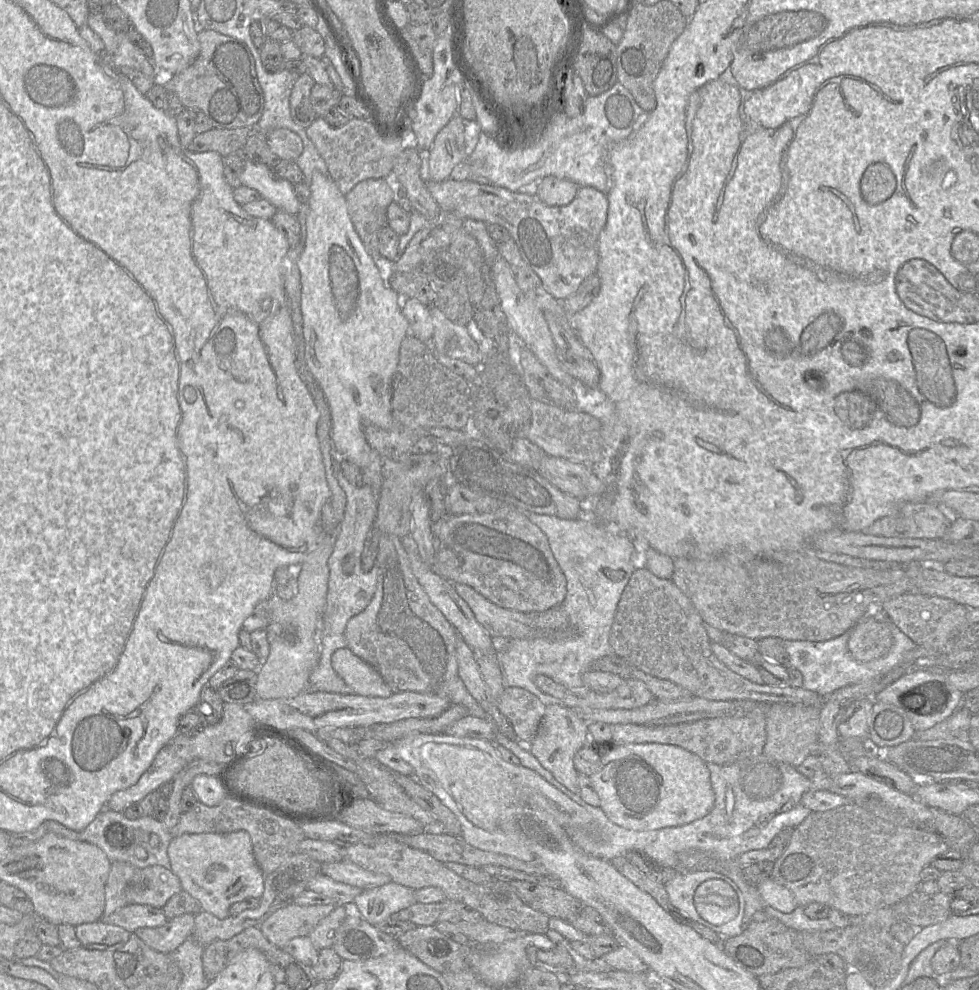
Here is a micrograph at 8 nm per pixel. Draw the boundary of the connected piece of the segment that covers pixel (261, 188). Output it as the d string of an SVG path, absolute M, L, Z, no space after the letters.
M246 161L241 183L259 192L261 198L277 209L292 215L297 215L300 210L301 203L294 194L293 185L263 164Z

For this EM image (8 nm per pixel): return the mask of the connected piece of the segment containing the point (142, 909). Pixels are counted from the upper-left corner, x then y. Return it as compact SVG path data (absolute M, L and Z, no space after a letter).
M127 904L108 916L102 916L100 920L131 933L143 927L159 927L168 921L161 908L143 904Z

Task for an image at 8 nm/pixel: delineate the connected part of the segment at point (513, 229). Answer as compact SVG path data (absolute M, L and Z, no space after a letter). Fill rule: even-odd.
M428 180L426 187L442 211L486 224L499 224L514 240L523 261L539 276L545 290L563 301L582 281L594 274L599 255L597 241L607 219L607 195L589 186L580 186L574 199L564 206L548 206L536 195L471 180Z

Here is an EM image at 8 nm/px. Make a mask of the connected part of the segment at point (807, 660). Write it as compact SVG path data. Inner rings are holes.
M877 607L870 613L870 617L889 625L893 643L889 651L869 662L856 661L847 648L850 631L826 641L782 640L782 644L789 655L790 666L798 669L803 675L803 688L816 692L821 697L827 697L839 688L868 681L874 677L885 674L898 664L902 656L917 646L894 623L886 612Z

